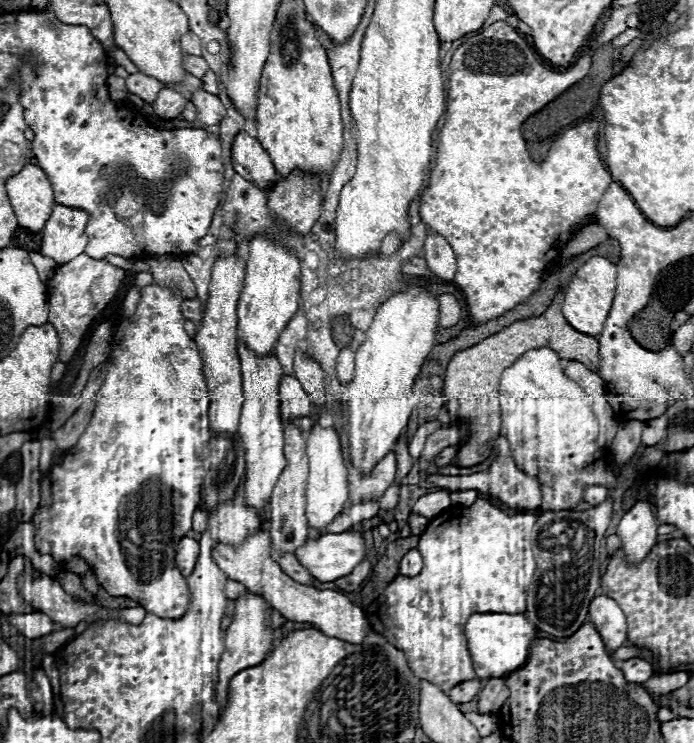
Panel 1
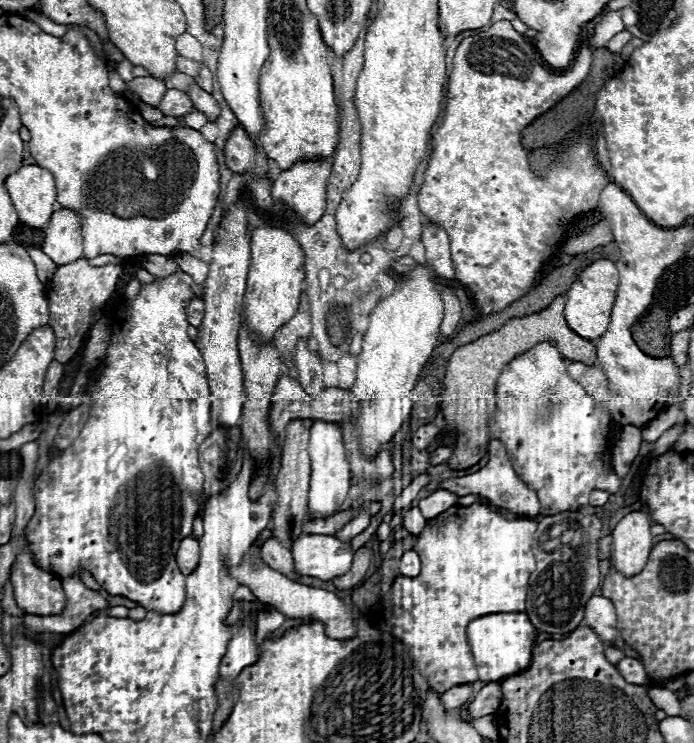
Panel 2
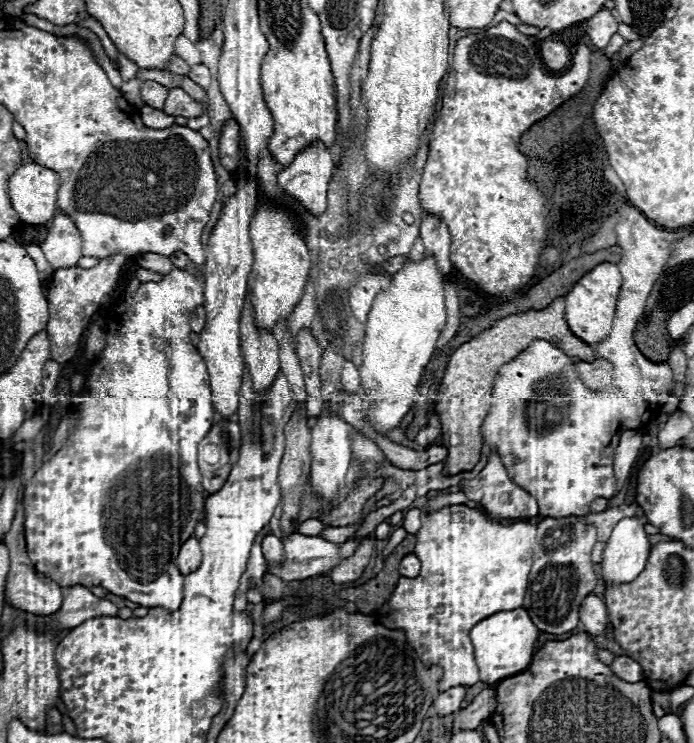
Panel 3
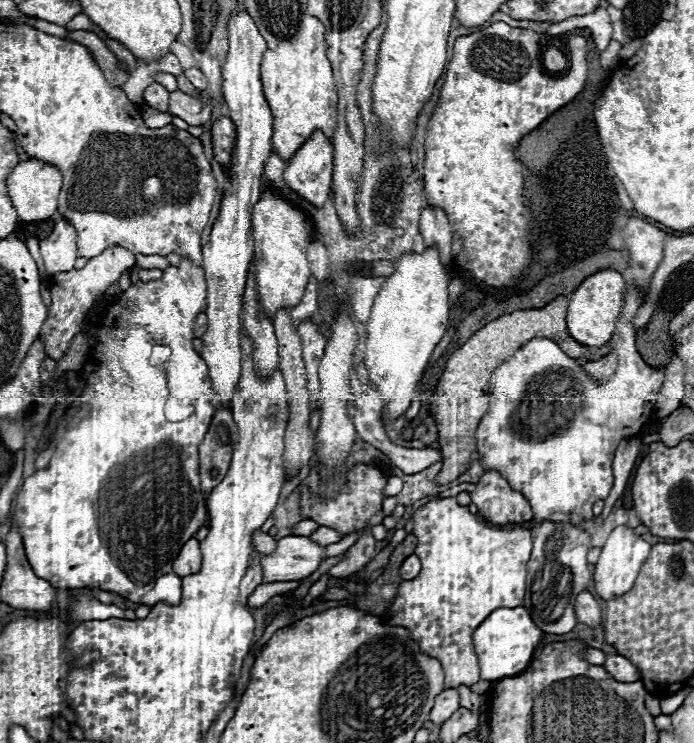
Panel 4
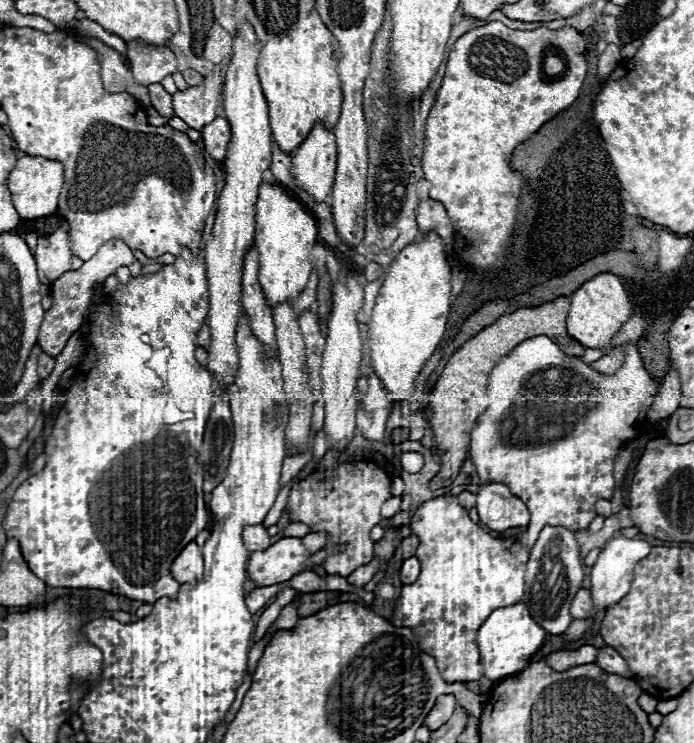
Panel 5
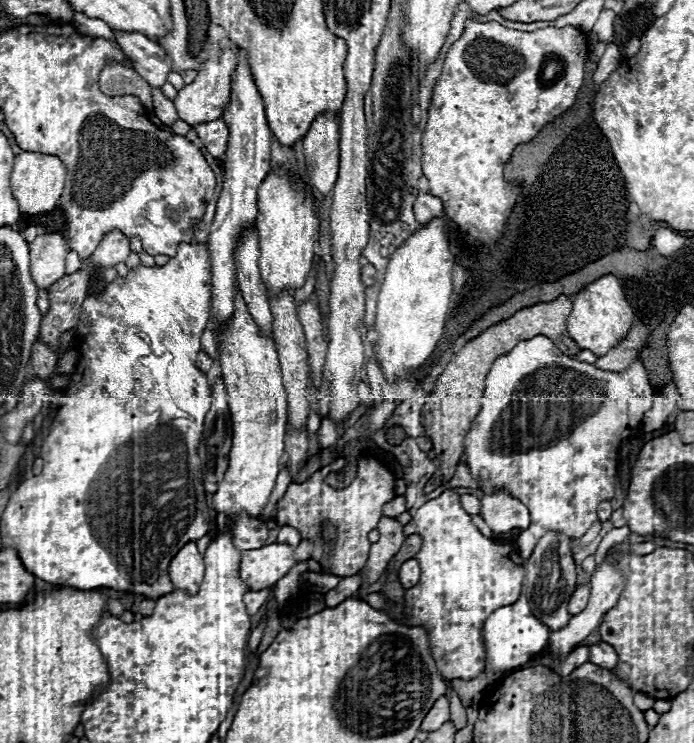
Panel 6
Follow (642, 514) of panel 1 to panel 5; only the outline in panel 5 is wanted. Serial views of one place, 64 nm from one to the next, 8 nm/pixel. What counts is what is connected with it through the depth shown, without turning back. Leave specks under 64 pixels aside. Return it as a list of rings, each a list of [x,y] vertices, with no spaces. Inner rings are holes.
[[[614,536],[606,542],[606,546],[602,548],[596,564],[592,566],[592,602],[596,612],[604,610],[612,604],[616,604],[620,598],[624,598],[632,586],[632,576],[634,576],[634,566],[638,560],[646,558],[650,554],[650,544],[644,540],[634,540],[634,538],[626,538],[626,536]]]

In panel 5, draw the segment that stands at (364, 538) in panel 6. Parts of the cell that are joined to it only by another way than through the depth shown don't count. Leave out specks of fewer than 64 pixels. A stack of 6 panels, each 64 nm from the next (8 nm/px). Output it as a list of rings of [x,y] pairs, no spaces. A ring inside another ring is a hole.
[[[342,462],[324,474],[312,474],[298,482],[290,490],[288,514],[292,522],[304,522],[316,530],[326,530],[332,540],[326,546],[346,544],[346,550],[328,556],[323,567],[330,576],[350,576],[356,568],[368,564],[374,558],[374,542],[370,540],[370,530],[380,524],[380,506],[392,498],[390,478],[372,462]]]

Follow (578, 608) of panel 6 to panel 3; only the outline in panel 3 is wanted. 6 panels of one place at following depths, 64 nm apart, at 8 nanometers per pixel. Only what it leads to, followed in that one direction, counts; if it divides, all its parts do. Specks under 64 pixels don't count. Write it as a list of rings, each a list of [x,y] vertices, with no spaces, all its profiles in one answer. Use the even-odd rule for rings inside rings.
[[[590,594],[588,598],[584,598],[584,602],[580,606],[580,622],[584,624],[584,630],[588,630],[594,636],[606,634],[610,616],[608,616],[608,608],[600,596]]]

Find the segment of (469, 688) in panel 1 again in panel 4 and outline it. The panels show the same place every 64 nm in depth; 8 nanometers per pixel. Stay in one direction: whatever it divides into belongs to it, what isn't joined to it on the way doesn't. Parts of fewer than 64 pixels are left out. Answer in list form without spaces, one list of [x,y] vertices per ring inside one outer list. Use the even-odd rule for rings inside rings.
[[[448,688],[444,692],[440,692],[434,700],[434,708],[430,712],[430,720],[436,724],[442,724],[444,720],[448,720],[456,710],[460,708],[460,696],[456,688]]]

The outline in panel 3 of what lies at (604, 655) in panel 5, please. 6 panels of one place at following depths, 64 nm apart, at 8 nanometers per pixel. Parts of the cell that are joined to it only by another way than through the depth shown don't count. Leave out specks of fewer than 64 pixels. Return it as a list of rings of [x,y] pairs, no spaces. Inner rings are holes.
[[[618,656],[618,658],[610,664],[610,668],[612,668],[612,672],[614,672],[618,678],[622,678],[622,680],[626,680],[626,682],[642,682],[642,680],[644,680],[644,674],[642,674],[640,664],[638,664],[636,660],[628,658],[628,656]]]

